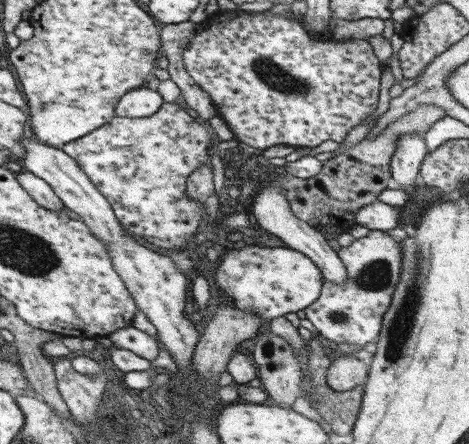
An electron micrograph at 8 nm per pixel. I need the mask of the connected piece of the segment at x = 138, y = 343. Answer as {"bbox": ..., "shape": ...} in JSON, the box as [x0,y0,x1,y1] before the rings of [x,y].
{"bbox":[108,326,161,360],"shape":[[[133,326],[118,330],[118,332],[108,335],[108,337],[119,348],[131,350],[131,352],[147,358],[147,360],[156,360],[157,356],[159,356],[159,350],[161,351],[159,342],[153,336],[149,336],[149,334]]]}

